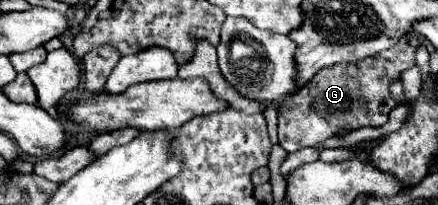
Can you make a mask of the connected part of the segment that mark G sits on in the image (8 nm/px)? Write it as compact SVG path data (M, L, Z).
M414 33L404 35L392 49L366 57L356 63L340 63L318 71L292 99L278 107L278 141L286 151L298 151L302 147L316 147L322 141L338 135L340 129L382 127L388 121L390 111L398 105L390 95L392 79L414 67L414 53L422 45L422 39Z

